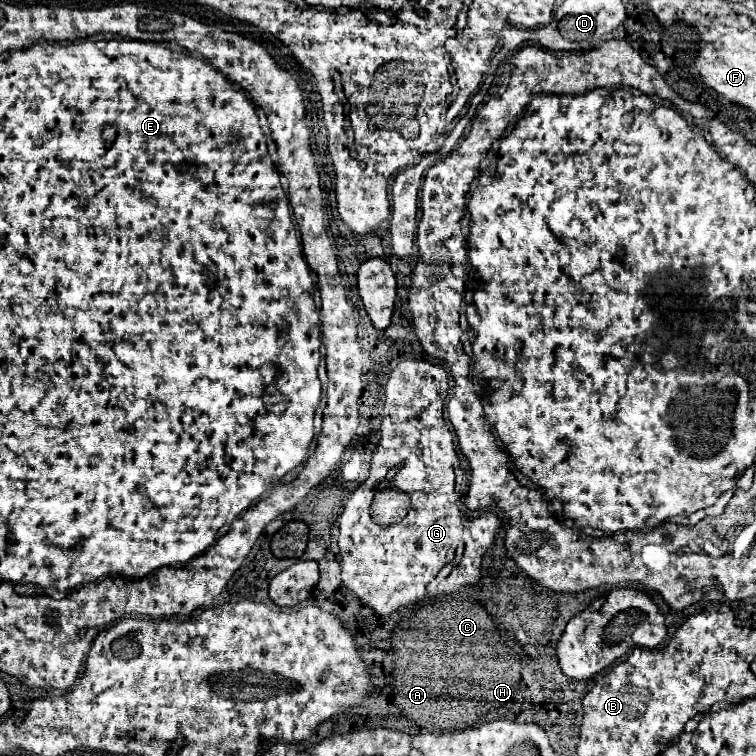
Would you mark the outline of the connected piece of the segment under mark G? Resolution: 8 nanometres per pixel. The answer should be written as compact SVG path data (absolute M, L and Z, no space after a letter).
M404 358L392 372L390 378L386 382L384 388L384 396L386 396L386 404L384 404L384 414L382 414L382 424L380 424L380 444L372 456L370 462L370 476L358 484L358 488L352 492L352 496L348 498L340 518L338 518L338 526L340 526L340 534L338 534L338 548L340 548L340 558L342 558L342 584L352 590L364 604L368 604L378 616L390 616L392 612L406 608L406 606L414 606L414 604L422 604L428 596L440 596L440 594L452 594L464 588L474 588L480 586L480 564L482 558L486 554L486 550L490 550L494 546L494 540L502 528L502 520L500 510L493 508L494 512L486 510L480 516L466 516L464 510L460 510L458 506L459 495L455 492L455 466L458 462L458 454L454 448L454 440L452 434L448 430L448 424L444 422L442 416L442 408L444 408L444 400L448 394L448 372L442 364L432 364L428 360L416 360L416 358Z

